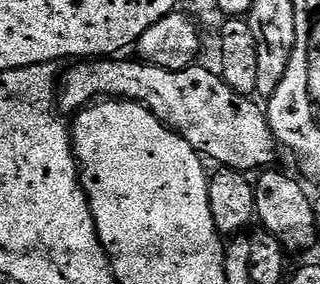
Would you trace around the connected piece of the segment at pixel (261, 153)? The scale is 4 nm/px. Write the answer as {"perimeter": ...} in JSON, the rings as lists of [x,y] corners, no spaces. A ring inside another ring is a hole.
{"perimeter":[[[86,58],[81,62],[74,62],[70,69],[67,72],[64,72],[64,75],[60,80],[60,108],[63,113],[70,112],[69,114],[77,113],[79,110],[87,107],[91,102],[97,101],[99,98],[121,98],[123,100],[132,100],[137,104],[145,104],[147,110],[155,116],[156,119],[161,121],[162,124],[165,124],[167,128],[171,128],[173,132],[177,132],[178,135],[184,137],[193,146],[193,148],[199,152],[203,157],[215,160],[215,165],[224,167],[224,168],[234,168],[237,172],[245,172],[247,174],[253,173],[253,168],[261,169],[263,166],[261,164],[266,164],[274,156],[274,151],[279,151],[280,145],[277,140],[274,138],[274,131],[270,129],[270,121],[266,119],[266,113],[260,107],[257,108],[253,103],[255,102],[251,97],[242,96],[238,92],[234,92],[230,89],[229,86],[222,82],[221,75],[209,72],[206,68],[198,68],[199,66],[191,66],[185,68],[184,70],[164,70],[160,66],[155,64],[147,64],[141,59],[133,58],[134,60],[122,60],[126,58]]]}

